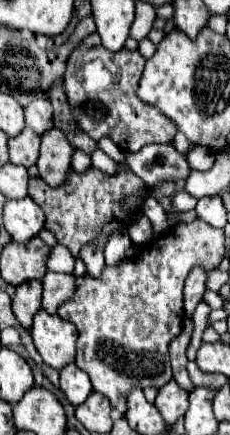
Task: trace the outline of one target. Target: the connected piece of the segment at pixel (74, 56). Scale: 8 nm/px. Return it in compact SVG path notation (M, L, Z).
M87 35L69 55L63 77L65 93L79 127L95 141L111 137L123 151L139 151L149 143L171 143L177 127L165 119L153 105L137 99L139 79L145 69L145 57L139 51L109 53L103 49L99 35Z

